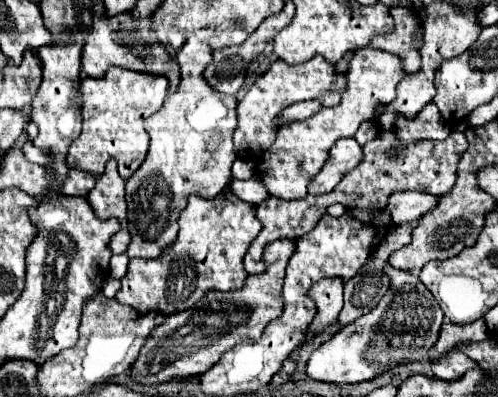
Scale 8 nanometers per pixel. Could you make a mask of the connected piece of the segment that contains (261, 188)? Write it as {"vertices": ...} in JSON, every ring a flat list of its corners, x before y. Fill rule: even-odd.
{"vertices":[[251,177,247,181,239,181,239,179,233,179,231,181,231,189,235,191,235,195,243,201,249,201,253,205,261,203,261,199,265,199,269,193,265,189,265,185,257,179,257,177]]}

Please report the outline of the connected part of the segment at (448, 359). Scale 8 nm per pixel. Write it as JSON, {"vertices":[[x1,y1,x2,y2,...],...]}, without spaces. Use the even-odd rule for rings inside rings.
{"vertices":[[453,351,451,355,445,355,443,359,437,359,433,363,435,377,443,381,455,381,463,377,469,369,477,369,477,363,473,359,467,359,467,355,463,355,461,351]]}

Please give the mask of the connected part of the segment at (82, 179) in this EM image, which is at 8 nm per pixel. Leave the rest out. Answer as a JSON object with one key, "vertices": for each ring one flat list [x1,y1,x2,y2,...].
{"vertices":[[71,169,65,183,63,183,63,193,73,195,73,197,87,197,87,193,93,189,95,177,91,173,85,173,81,169]]}

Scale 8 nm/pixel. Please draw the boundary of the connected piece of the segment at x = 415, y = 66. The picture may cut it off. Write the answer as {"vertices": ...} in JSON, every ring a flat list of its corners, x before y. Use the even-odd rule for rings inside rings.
{"vertices":[[391,7,389,13,395,19,395,27,389,33,375,35,375,39,371,39,371,43,369,43,369,47,399,55,405,73,415,73,415,71,419,71,419,63,421,63,421,55,413,45,413,29,415,29,417,21,411,15,411,11,405,7]]}

